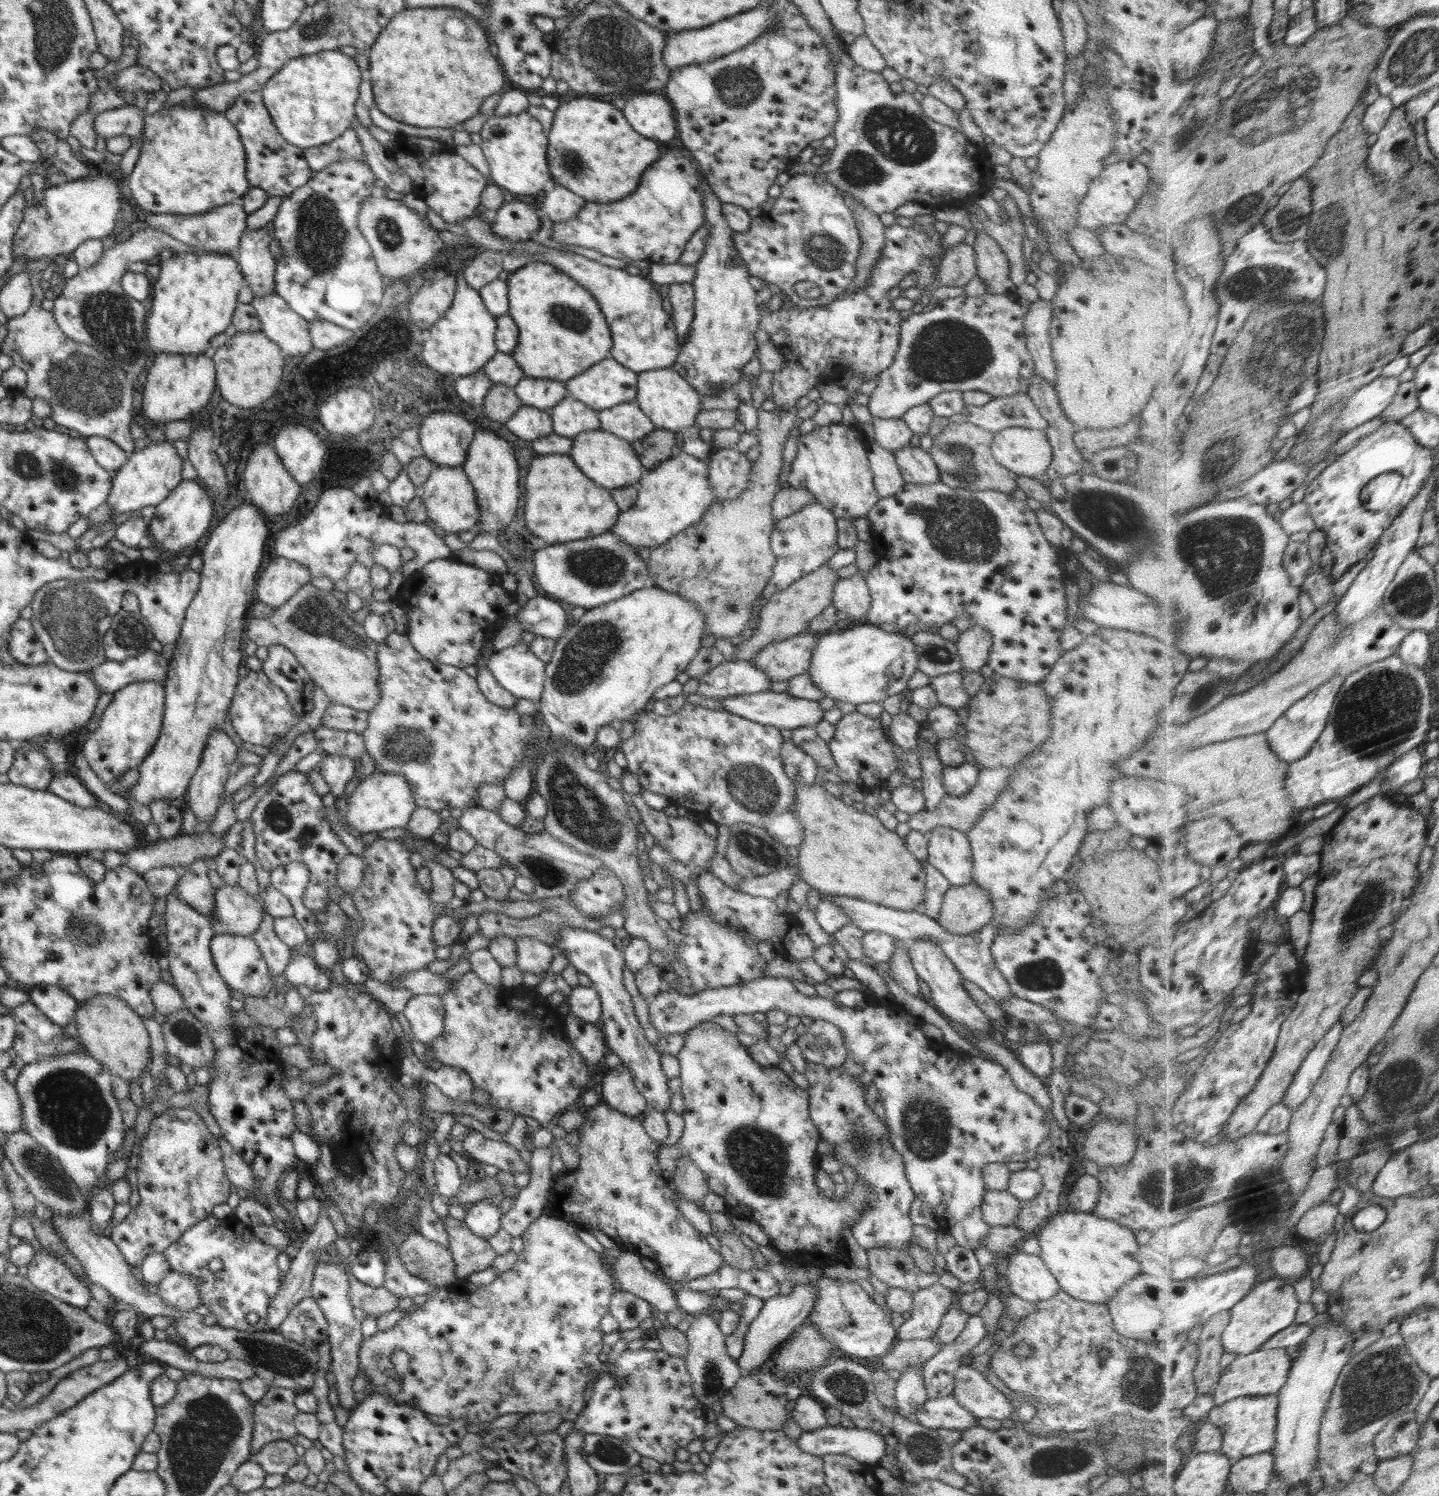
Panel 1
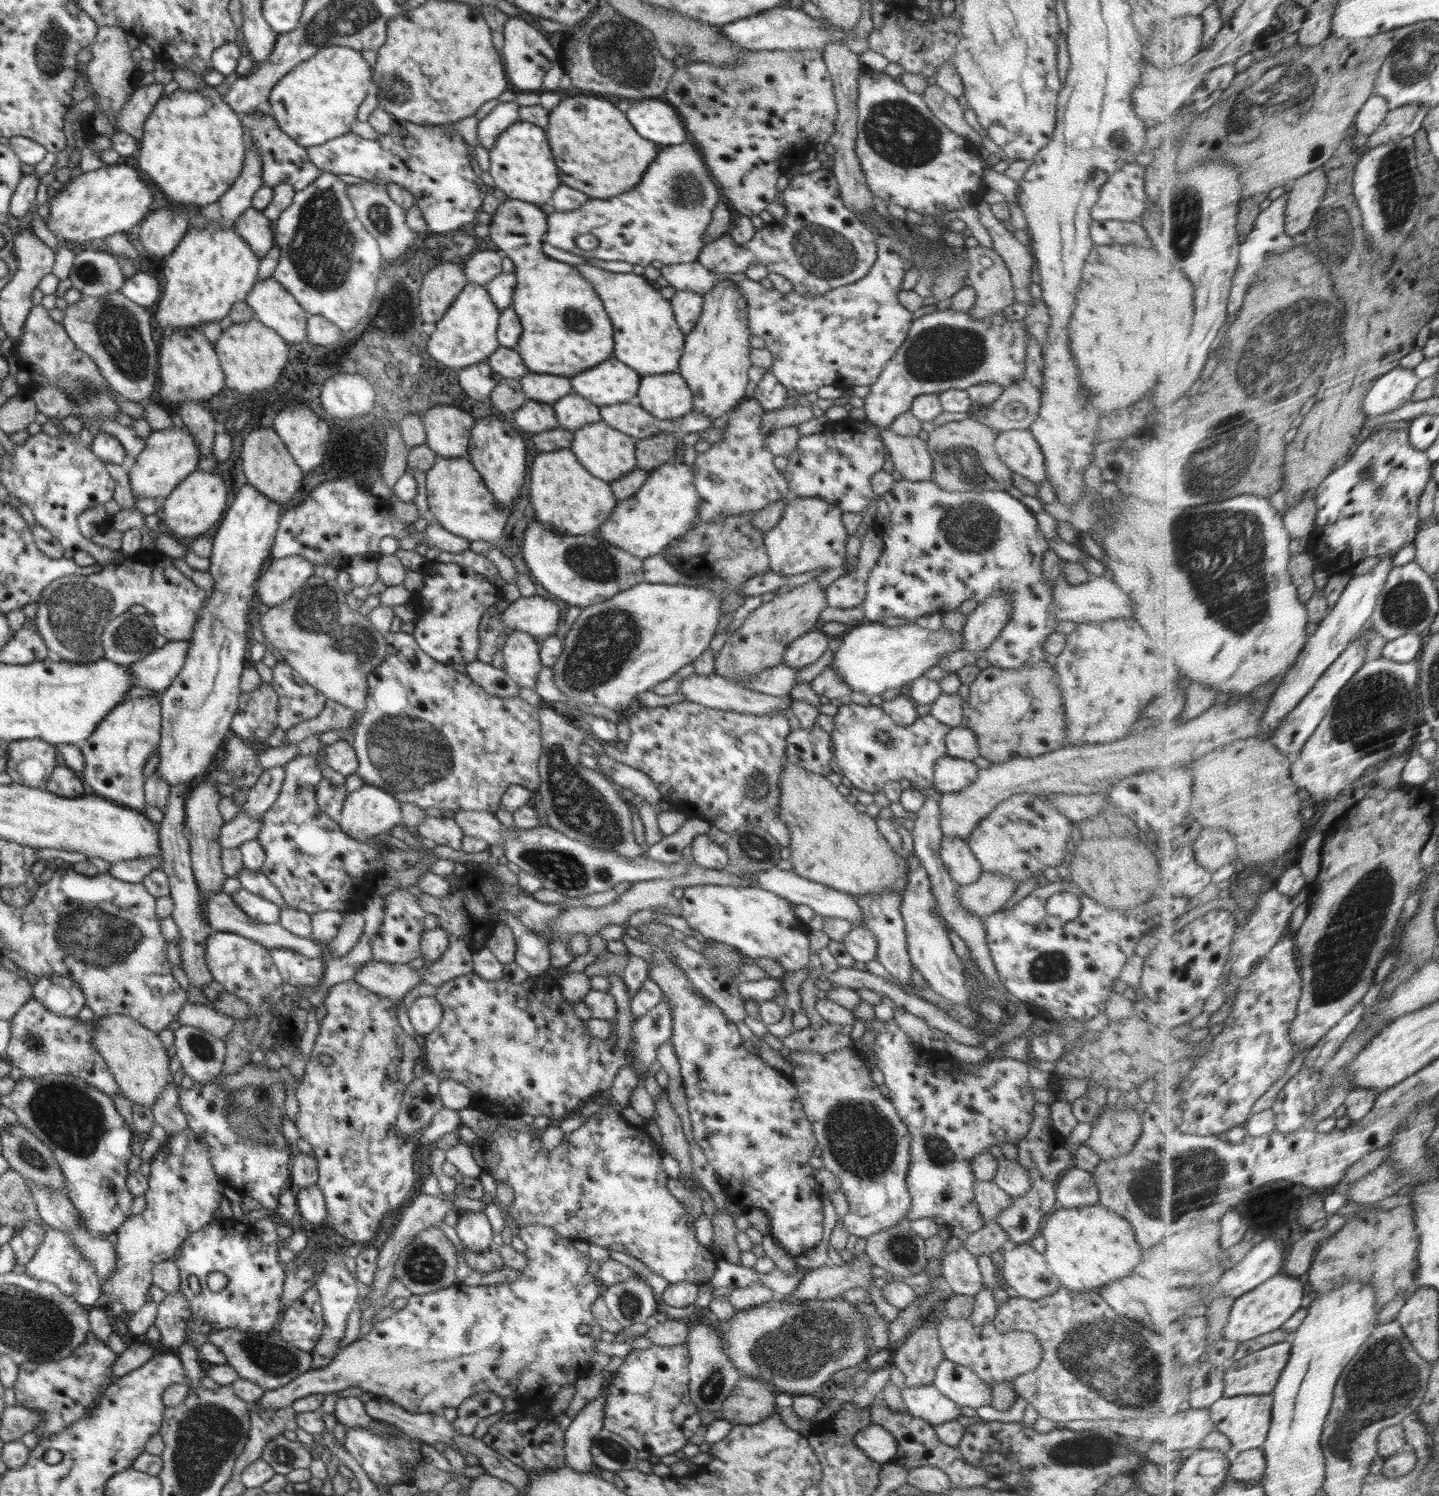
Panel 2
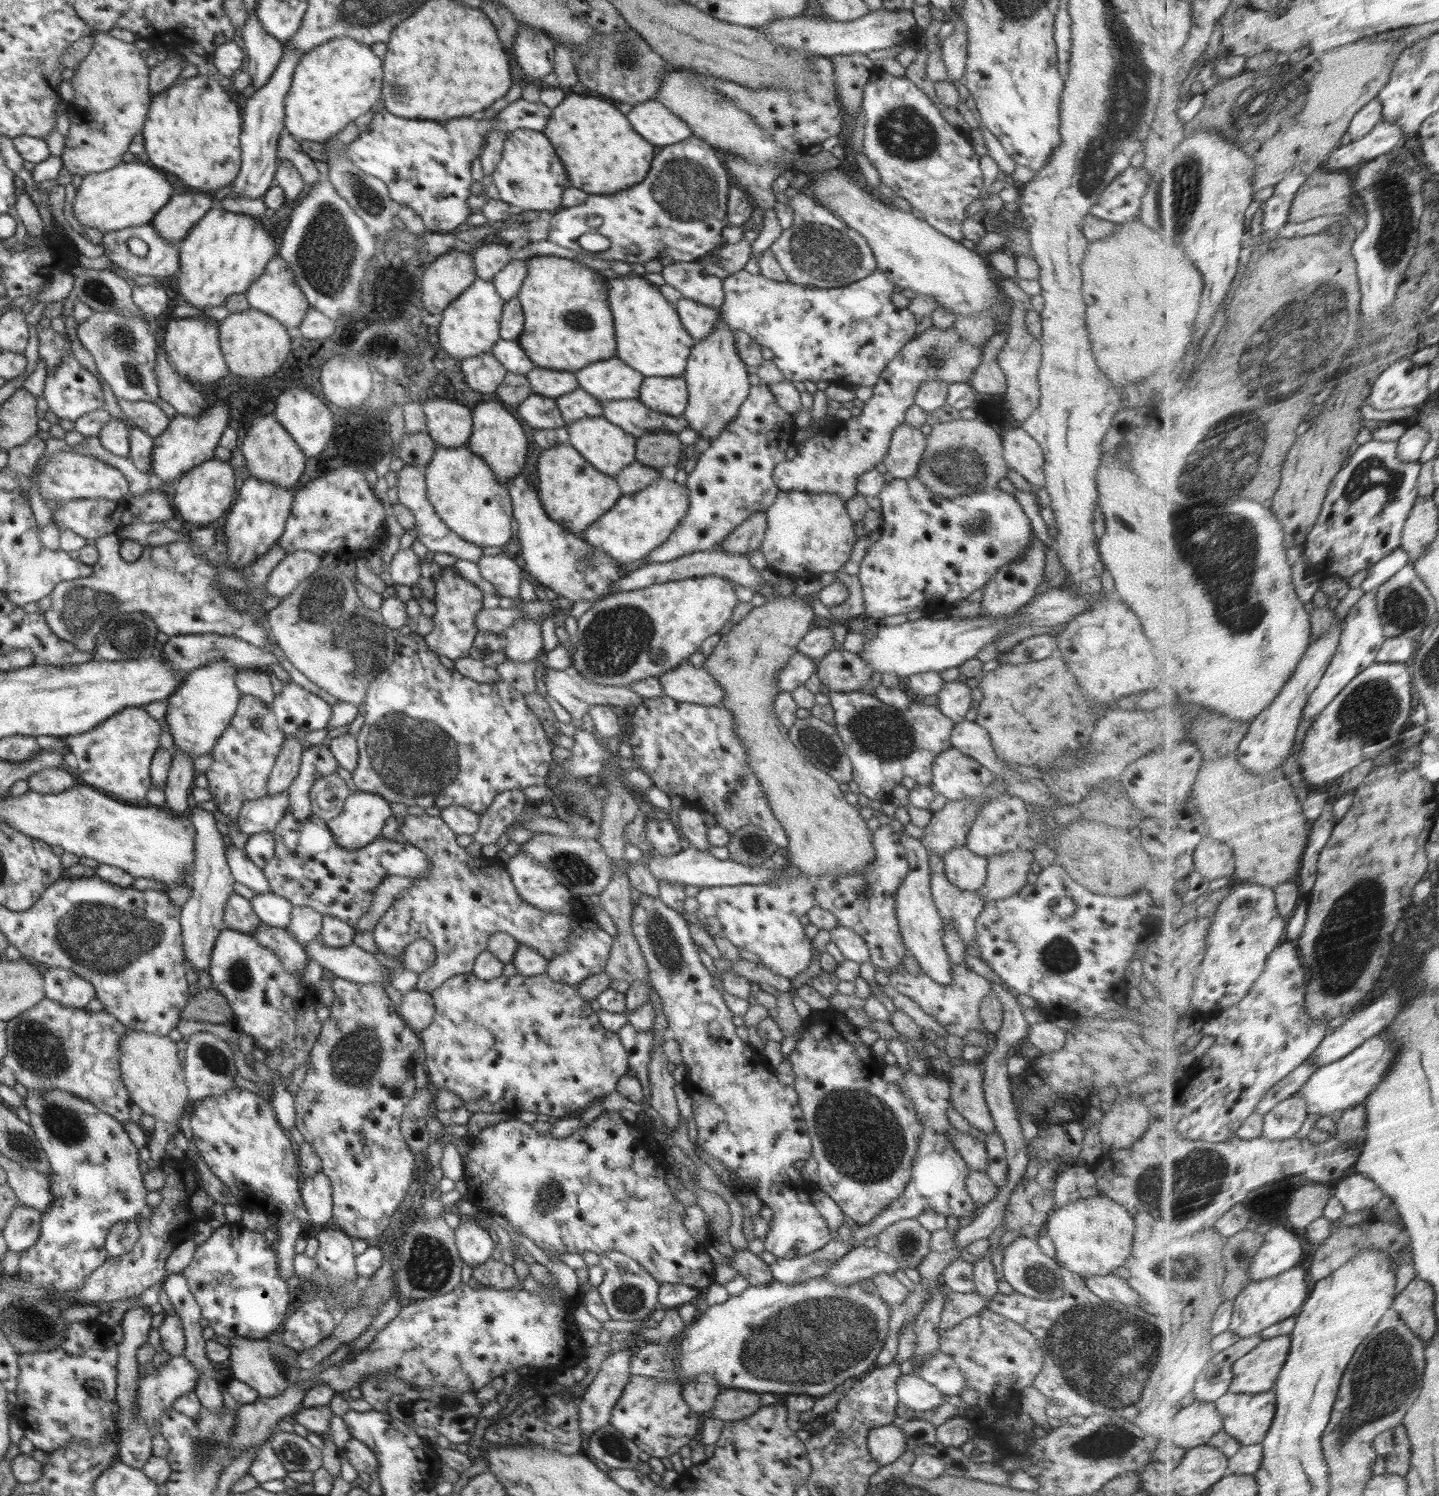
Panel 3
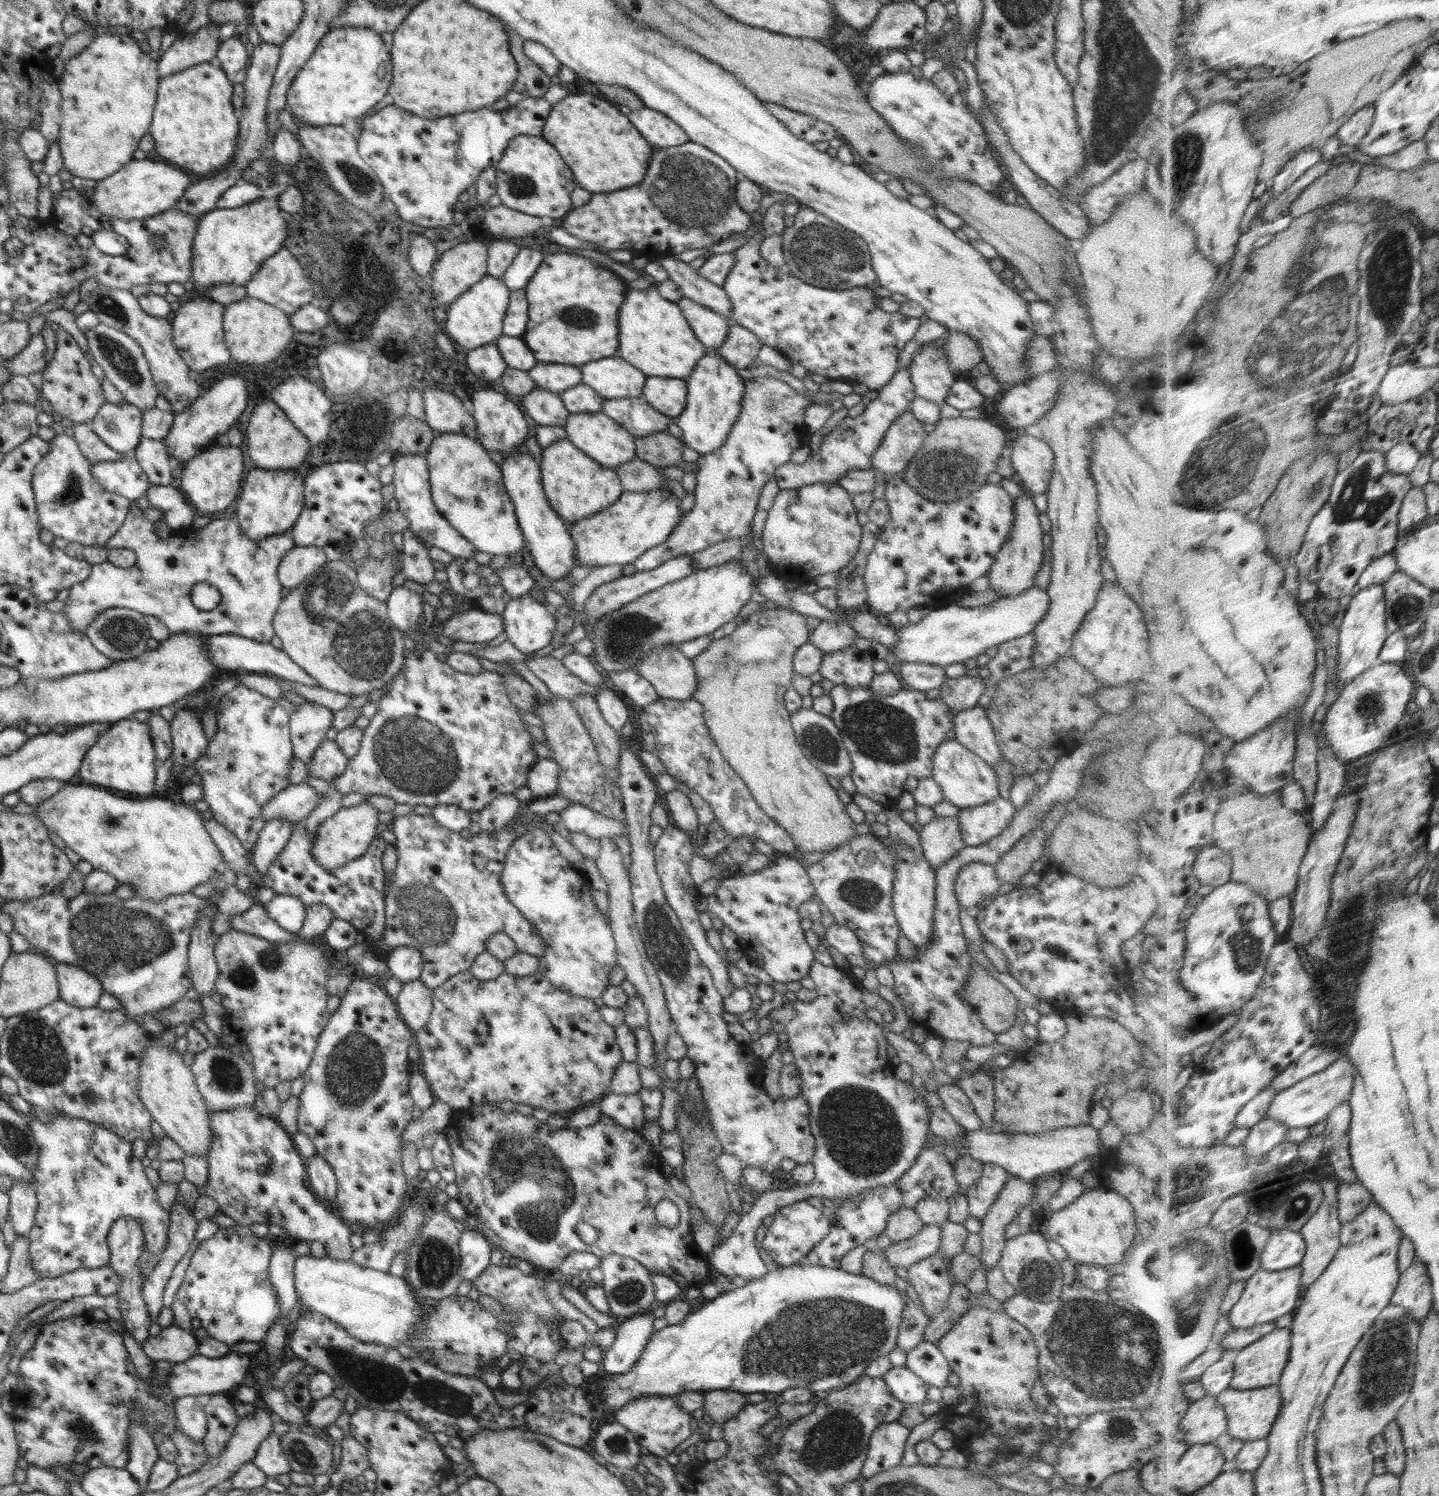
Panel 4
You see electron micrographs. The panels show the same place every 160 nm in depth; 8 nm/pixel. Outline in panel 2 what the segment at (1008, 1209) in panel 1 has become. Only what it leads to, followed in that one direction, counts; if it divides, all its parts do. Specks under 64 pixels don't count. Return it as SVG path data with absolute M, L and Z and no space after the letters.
M977 1180L973 1184L975 1201L986 1223L994 1221L995 1216L1010 1206L1011 1196L1006 1194L994 1181Z

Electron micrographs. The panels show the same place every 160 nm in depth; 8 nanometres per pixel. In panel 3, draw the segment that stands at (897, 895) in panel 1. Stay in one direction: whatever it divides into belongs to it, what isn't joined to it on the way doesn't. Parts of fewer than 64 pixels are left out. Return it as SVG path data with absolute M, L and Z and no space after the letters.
M783 598L754 607L739 623L728 626L725 632L722 632L716 648L705 659L701 668L712 675L725 692L721 705L733 714L735 720L733 729L741 744L744 745L747 764L758 777L773 815L783 826L789 838L788 866L796 867L800 873L813 879L822 875L841 877L860 874L865 866L874 860L875 850L872 830L868 828L866 820L860 816L853 805L846 802L838 783L800 754L800 751L790 742L787 728L781 725L774 714L776 695L781 691L778 686L780 671L797 653L796 647L800 639L804 638L810 630L810 624L815 617L812 606L802 601L802 598Z

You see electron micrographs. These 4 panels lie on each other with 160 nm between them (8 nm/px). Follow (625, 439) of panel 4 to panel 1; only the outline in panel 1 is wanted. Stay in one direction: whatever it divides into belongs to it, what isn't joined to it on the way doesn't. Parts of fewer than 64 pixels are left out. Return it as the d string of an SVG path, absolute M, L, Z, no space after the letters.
M587 430L577 434L573 439L571 459L576 466L597 485L614 490L622 487L638 486L641 476L645 472L643 464L638 460L631 443L615 434L598 430Z

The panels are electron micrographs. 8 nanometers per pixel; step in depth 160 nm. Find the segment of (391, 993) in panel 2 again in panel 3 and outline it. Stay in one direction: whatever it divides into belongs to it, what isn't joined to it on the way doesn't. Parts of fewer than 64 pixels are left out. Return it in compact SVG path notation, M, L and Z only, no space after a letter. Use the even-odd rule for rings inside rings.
M235 892L225 902L223 919L228 929L252 936L262 923L254 912L250 900ZM315 939L306 942L302 948L307 952L308 958L316 960L320 966L323 966L326 974L332 977L344 978L344 980L349 980L350 982L382 985L388 974L387 969L390 969L376 961L372 953L364 951L364 949L358 947L353 942L342 948L332 948L324 945L319 939Z

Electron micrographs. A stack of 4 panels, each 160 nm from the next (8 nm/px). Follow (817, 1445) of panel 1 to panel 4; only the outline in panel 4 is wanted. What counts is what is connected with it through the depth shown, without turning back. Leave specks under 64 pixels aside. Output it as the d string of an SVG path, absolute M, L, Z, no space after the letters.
M898 1421L880 1425L870 1437L869 1449L862 1467L862 1478L872 1478L876 1474L901 1464L911 1429Z

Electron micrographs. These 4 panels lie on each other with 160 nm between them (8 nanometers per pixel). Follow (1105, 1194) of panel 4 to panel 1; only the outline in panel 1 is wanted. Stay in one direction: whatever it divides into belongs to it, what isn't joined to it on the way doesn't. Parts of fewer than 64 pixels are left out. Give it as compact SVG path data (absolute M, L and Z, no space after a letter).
M1072 1210L1065 1213L1056 1213L1046 1220L1035 1235L1041 1246L1039 1257L1056 1278L1060 1289L1078 1300L1106 1304L1134 1277L1141 1274L1139 1244L1135 1237L1135 1231L1131 1231L1119 1222L1100 1218L1093 1212L1085 1213Z

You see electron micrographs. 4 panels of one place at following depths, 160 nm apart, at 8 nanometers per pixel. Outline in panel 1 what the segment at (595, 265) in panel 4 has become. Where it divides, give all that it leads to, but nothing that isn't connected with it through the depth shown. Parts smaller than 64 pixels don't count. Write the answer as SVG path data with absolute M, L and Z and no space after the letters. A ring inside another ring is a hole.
M515 200L505 202L498 210L491 230L511 242L531 240L540 228L540 219L530 204ZM531 260L510 273L507 287L507 313L514 319L519 330L519 341L511 355L526 377L547 378L562 383L582 374L599 360L610 357L613 340L600 305L588 290L567 274L555 266Z

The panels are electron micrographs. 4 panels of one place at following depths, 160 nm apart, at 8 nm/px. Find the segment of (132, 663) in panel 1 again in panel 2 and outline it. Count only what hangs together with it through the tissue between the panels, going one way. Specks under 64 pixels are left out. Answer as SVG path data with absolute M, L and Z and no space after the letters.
M186 639L168 641L162 648L155 648L145 658L128 666L133 686L164 692L180 673L188 649Z

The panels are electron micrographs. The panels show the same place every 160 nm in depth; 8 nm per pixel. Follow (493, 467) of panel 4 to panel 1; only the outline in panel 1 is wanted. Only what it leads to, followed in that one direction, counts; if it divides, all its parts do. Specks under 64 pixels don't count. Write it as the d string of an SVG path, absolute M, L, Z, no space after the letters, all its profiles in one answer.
M435 466L426 482L420 486L418 494L425 504L427 516L432 519L435 527L442 528L446 533L457 536L464 531L478 533L480 514L475 501L474 487L461 466Z

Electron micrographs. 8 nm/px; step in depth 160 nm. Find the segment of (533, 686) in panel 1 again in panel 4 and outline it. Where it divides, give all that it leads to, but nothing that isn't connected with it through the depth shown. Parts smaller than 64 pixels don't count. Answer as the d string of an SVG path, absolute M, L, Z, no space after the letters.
M528 593L519 598L513 598L505 604L501 617L503 618L506 638L517 648L516 650L524 655L530 655L538 650L540 651L544 646L548 646L554 633L556 633L556 621L553 617L553 609L542 605Z

